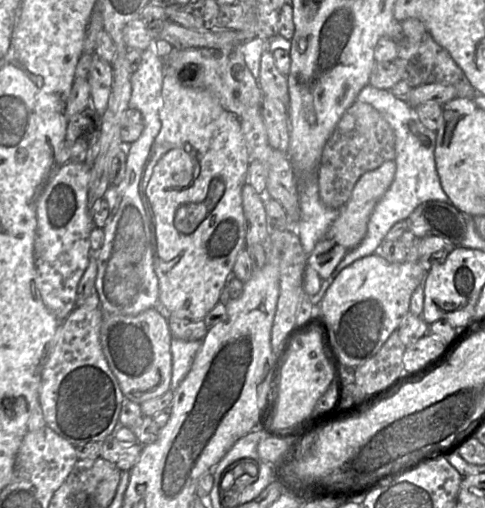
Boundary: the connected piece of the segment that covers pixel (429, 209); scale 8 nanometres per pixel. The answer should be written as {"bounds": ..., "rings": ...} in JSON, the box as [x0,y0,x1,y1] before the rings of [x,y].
{"bounds":[406,200,466,246],"rings":[[[431,200],[419,205],[406,219],[416,238],[437,236],[459,246],[466,232],[463,214],[451,203]]]}

